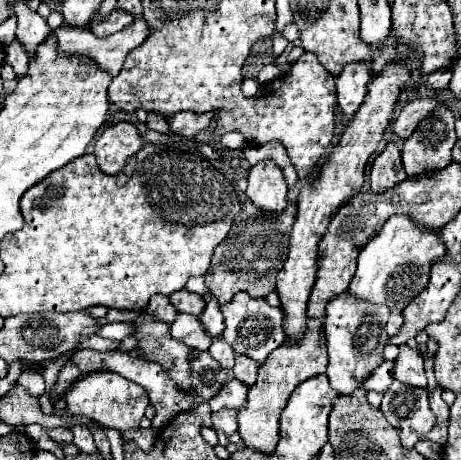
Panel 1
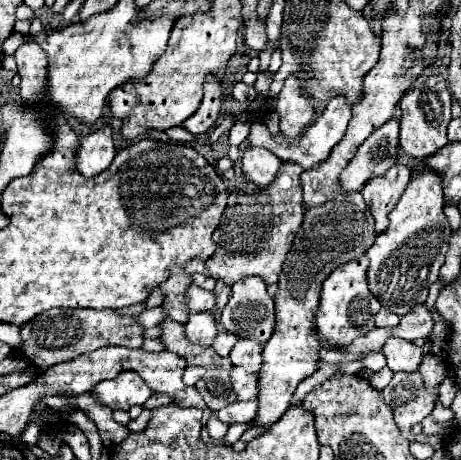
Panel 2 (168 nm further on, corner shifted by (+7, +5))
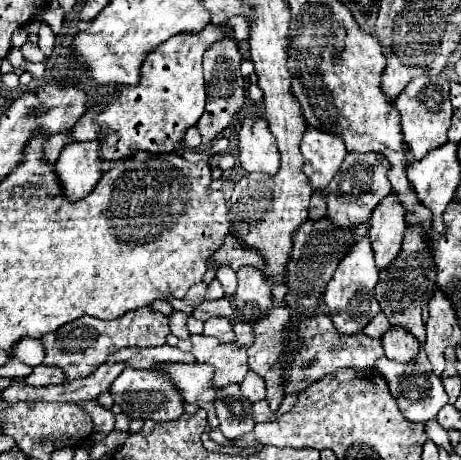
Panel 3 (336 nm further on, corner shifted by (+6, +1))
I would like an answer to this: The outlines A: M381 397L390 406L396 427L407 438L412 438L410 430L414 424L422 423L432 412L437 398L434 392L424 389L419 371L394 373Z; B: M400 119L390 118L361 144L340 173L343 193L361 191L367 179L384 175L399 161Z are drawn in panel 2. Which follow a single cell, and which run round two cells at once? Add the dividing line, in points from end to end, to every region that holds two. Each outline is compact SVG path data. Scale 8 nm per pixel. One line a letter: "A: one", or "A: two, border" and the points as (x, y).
A: one
B: one

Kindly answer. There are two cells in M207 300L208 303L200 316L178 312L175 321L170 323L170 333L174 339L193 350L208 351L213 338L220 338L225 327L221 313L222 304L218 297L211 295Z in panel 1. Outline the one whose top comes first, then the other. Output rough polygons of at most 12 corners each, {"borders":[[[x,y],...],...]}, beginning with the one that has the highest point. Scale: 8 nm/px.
{"borders":[[[210,296],[198,316],[212,338],[222,336],[225,320],[218,297]],[[180,313],[170,333],[193,350],[208,351],[212,335],[198,316]]]}

